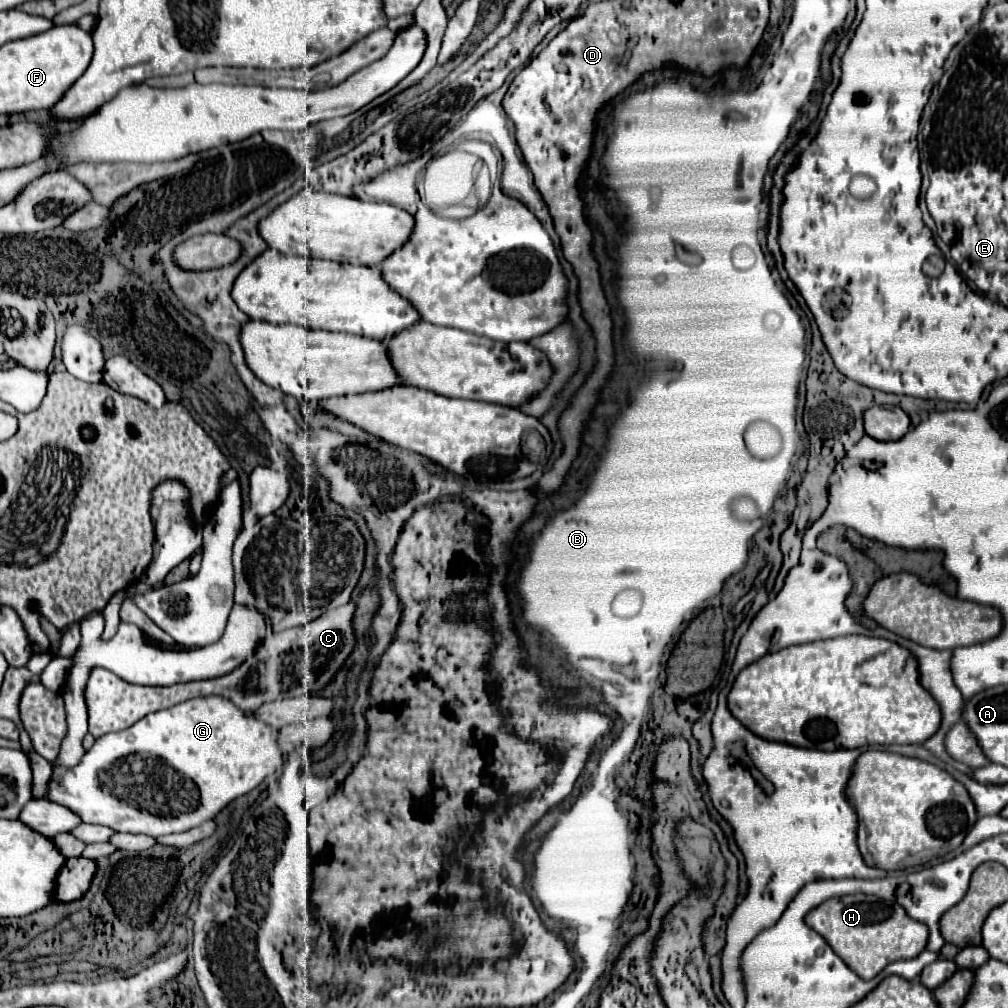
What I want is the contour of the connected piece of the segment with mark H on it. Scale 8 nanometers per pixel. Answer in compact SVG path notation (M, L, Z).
M844 895L832 897L820 903L806 915L806 925L820 933L834 953L854 971L860 979L876 977L886 965L916 957L926 949L928 929L924 923L918 923L906 915L906 911L896 901L876 899L872 895Z

